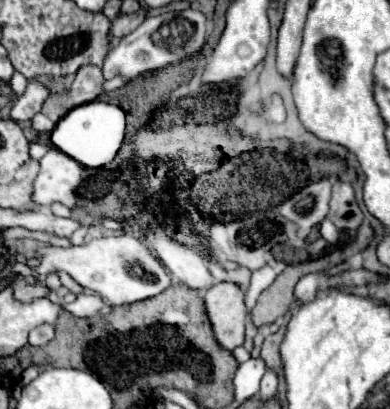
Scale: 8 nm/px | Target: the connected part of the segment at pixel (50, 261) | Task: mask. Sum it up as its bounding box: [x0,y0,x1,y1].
[36,236,172,306]

